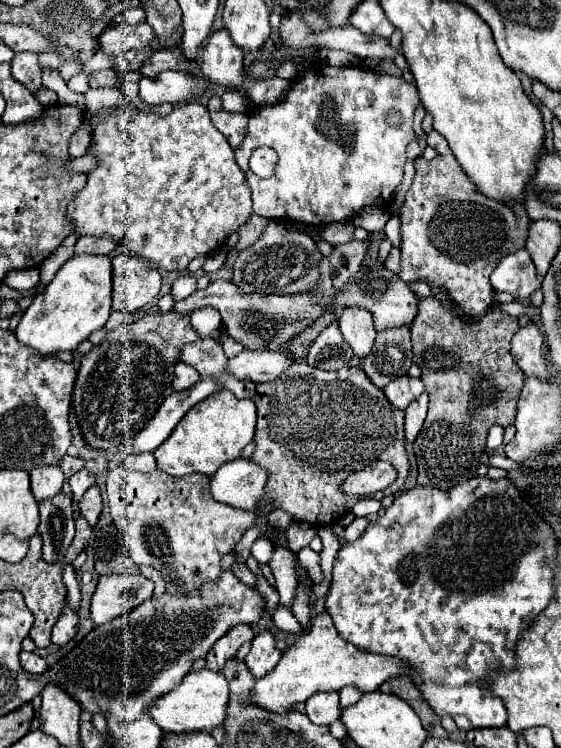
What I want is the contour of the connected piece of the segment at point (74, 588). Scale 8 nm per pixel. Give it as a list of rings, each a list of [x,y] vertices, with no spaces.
[[[72,566],[64,568],[64,580],[66,580],[66,586],[68,586],[68,604],[70,604],[72,612],[78,616],[80,602],[82,602],[82,592],[80,592],[80,582],[76,580],[76,574],[74,574]]]

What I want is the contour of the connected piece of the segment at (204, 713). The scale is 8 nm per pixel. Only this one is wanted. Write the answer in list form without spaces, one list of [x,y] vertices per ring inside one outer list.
[[[202,668],[190,670],[176,688],[172,688],[168,694],[160,696],[152,704],[148,714],[164,732],[192,732],[192,730],[212,732],[214,728],[220,728],[224,724],[226,704],[228,704],[226,678],[220,672]]]

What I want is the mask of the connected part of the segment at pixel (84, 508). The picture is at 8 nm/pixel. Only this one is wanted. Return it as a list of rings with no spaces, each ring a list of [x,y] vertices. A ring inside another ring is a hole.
[[[92,486],[92,488],[84,494],[84,498],[82,498],[82,502],[80,502],[80,512],[82,512],[82,516],[88,520],[90,526],[94,526],[94,524],[98,522],[98,516],[100,516],[100,512],[102,512],[102,496],[100,496],[98,486]]]

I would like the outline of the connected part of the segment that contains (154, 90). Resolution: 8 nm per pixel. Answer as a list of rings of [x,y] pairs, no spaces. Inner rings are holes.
[[[166,70],[154,78],[144,76],[138,82],[138,86],[140,86],[140,98],[146,104],[164,104],[164,102],[182,104],[204,94],[208,90],[208,80],[186,72]]]

